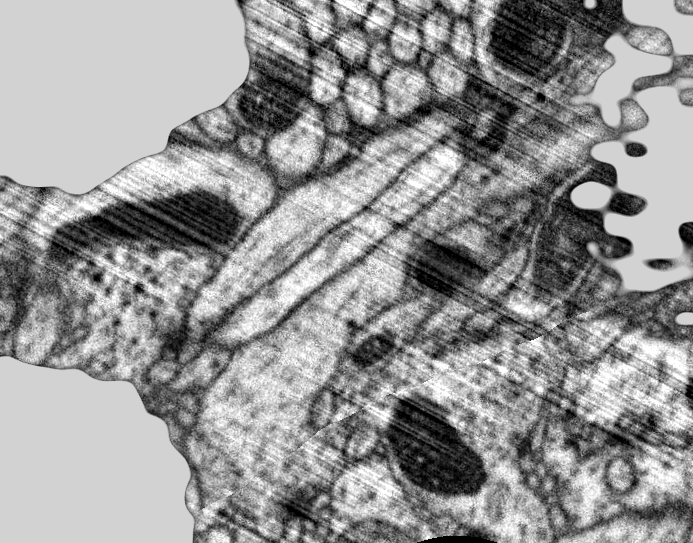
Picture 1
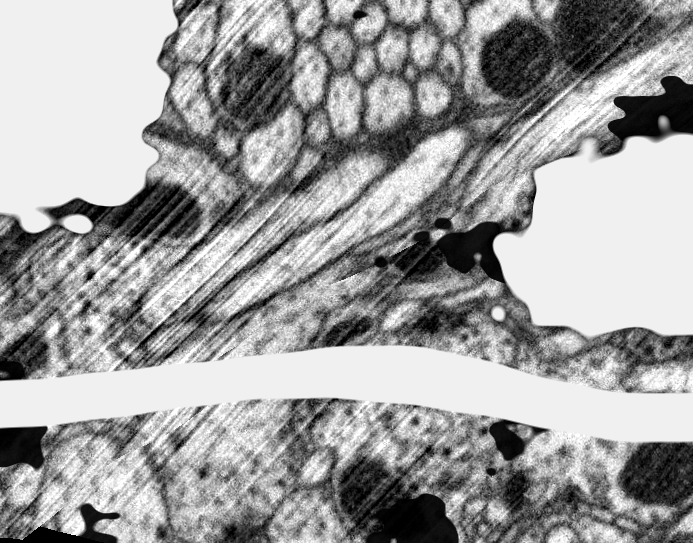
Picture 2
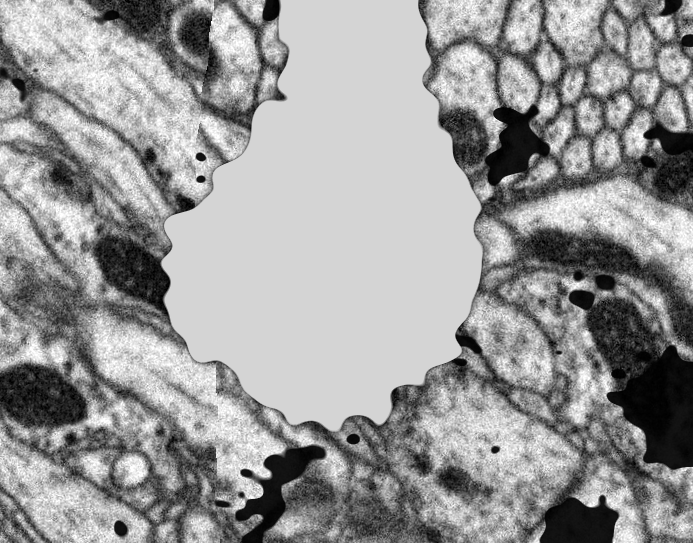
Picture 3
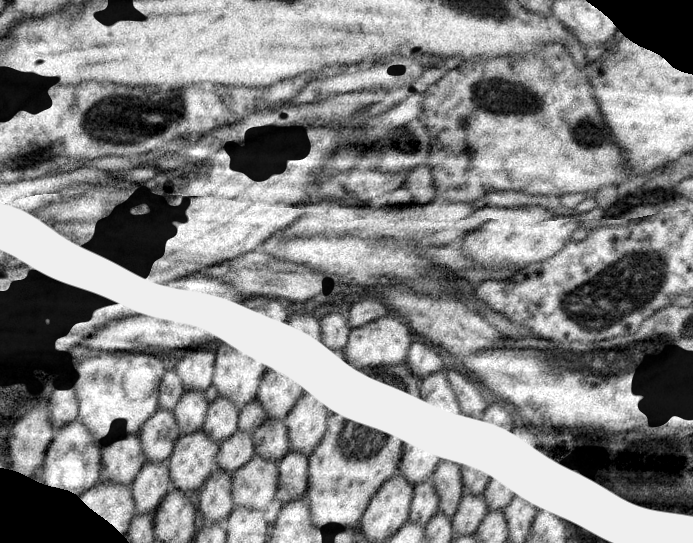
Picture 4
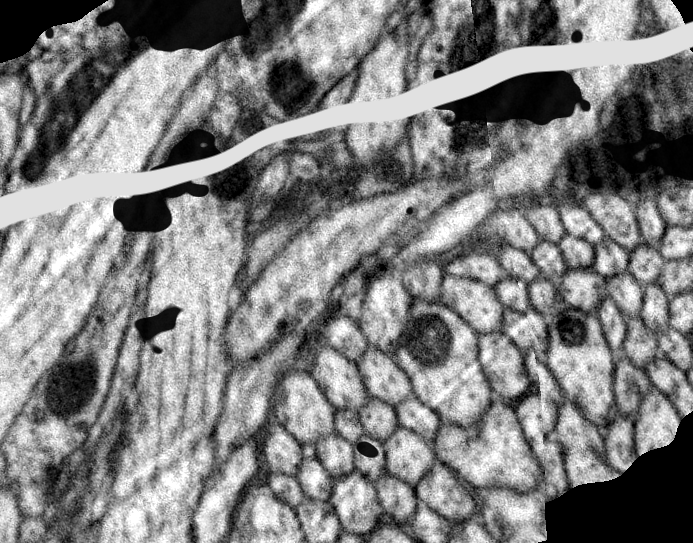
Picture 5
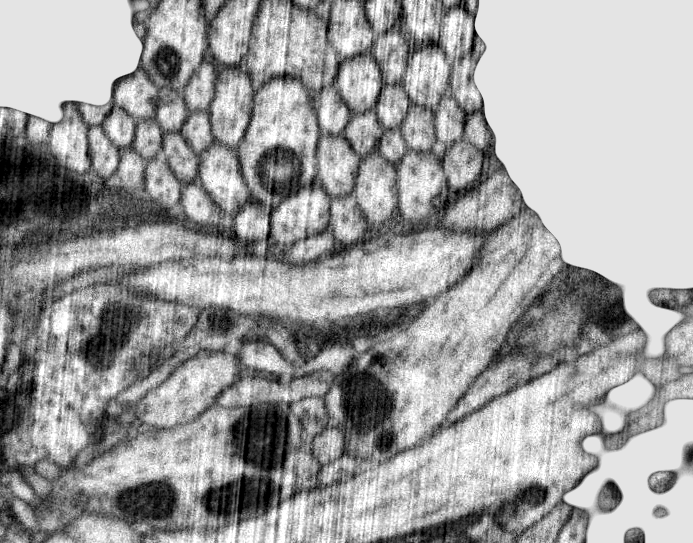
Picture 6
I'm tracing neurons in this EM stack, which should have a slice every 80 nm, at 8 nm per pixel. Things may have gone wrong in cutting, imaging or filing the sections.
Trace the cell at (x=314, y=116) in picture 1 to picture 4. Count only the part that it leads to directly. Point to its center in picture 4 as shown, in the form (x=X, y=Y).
(x=386, y=342)

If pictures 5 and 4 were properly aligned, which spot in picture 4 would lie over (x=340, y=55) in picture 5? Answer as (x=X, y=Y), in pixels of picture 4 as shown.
(x=522, y=176)

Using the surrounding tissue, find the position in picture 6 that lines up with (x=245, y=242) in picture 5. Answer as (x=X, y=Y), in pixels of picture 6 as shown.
(x=383, y=339)

